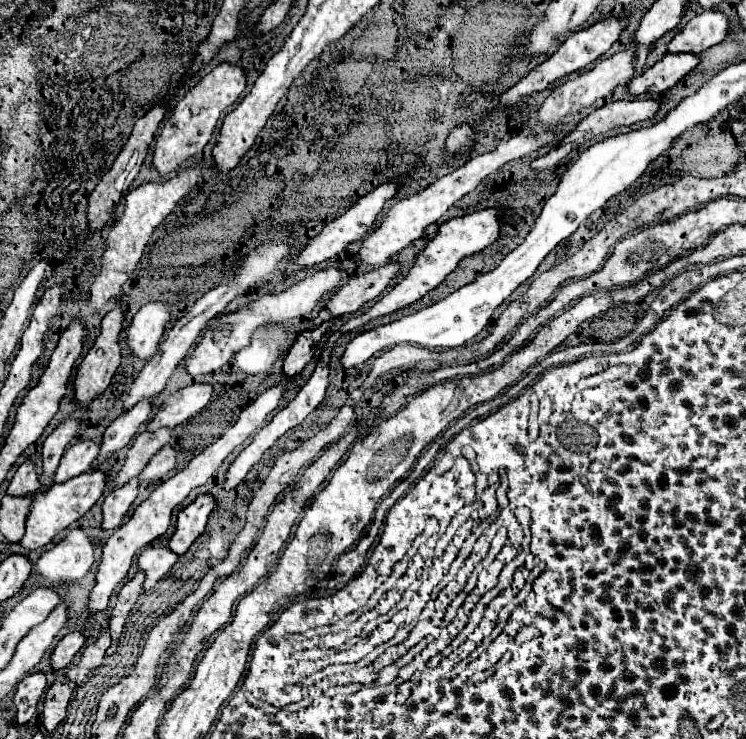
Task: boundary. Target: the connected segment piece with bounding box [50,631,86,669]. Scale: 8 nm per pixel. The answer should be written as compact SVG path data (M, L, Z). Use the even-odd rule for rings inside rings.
M70 631L66 637L60 639L60 643L56 645L56 649L52 651L52 667L54 669L64 669L66 665L70 665L72 657L82 649L86 637L82 631Z

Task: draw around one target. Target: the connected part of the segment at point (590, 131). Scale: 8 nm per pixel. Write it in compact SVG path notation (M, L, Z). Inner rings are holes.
M624 99L604 105L602 109L590 113L578 125L582 125L582 139L590 141L596 135L608 133L614 127L634 125L638 121L654 117L658 103L652 99Z

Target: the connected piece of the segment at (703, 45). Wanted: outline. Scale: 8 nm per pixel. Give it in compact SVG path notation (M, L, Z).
M702 11L674 35L674 39L668 43L668 53L700 55L702 51L718 45L726 37L726 29L726 15L718 11Z

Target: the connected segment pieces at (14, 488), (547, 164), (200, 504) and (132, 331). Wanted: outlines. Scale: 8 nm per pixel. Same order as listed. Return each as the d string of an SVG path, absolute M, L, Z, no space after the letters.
M26 459L14 473L10 485L8 485L8 493L10 495L30 495L34 491L38 491L40 481L38 475L34 471L34 461Z
M558 143L556 147L552 147L552 151L550 151L548 155L536 157L536 159L530 163L530 167L532 167L532 169L552 169L552 167L556 167L570 151L572 151L572 145L568 145L568 143Z
M200 493L186 509L178 515L176 531L170 539L170 549L178 555L186 553L188 547L204 533L204 527L216 509L216 497L212 493Z
M154 301L140 307L130 327L126 329L128 345L140 359L150 359L158 351L158 343L172 319L172 305L166 301Z

